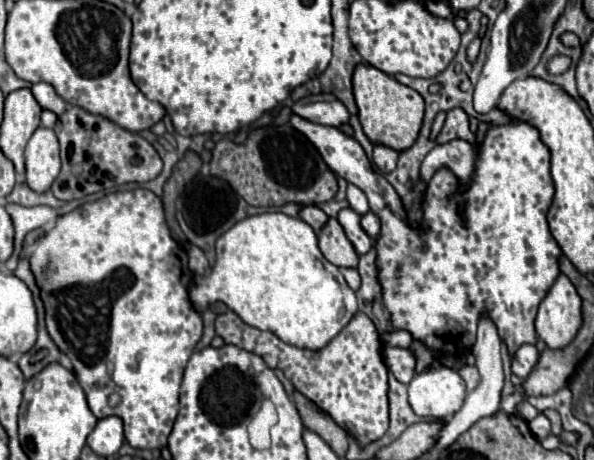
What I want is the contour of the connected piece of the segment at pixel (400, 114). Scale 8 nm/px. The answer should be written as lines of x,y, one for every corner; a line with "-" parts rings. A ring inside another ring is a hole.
360,64
354,70
354,96
358,104
360,124
372,144
380,144
396,152
404,152
416,142
424,118
424,100
416,90
396,82
392,76
372,66
368,68

